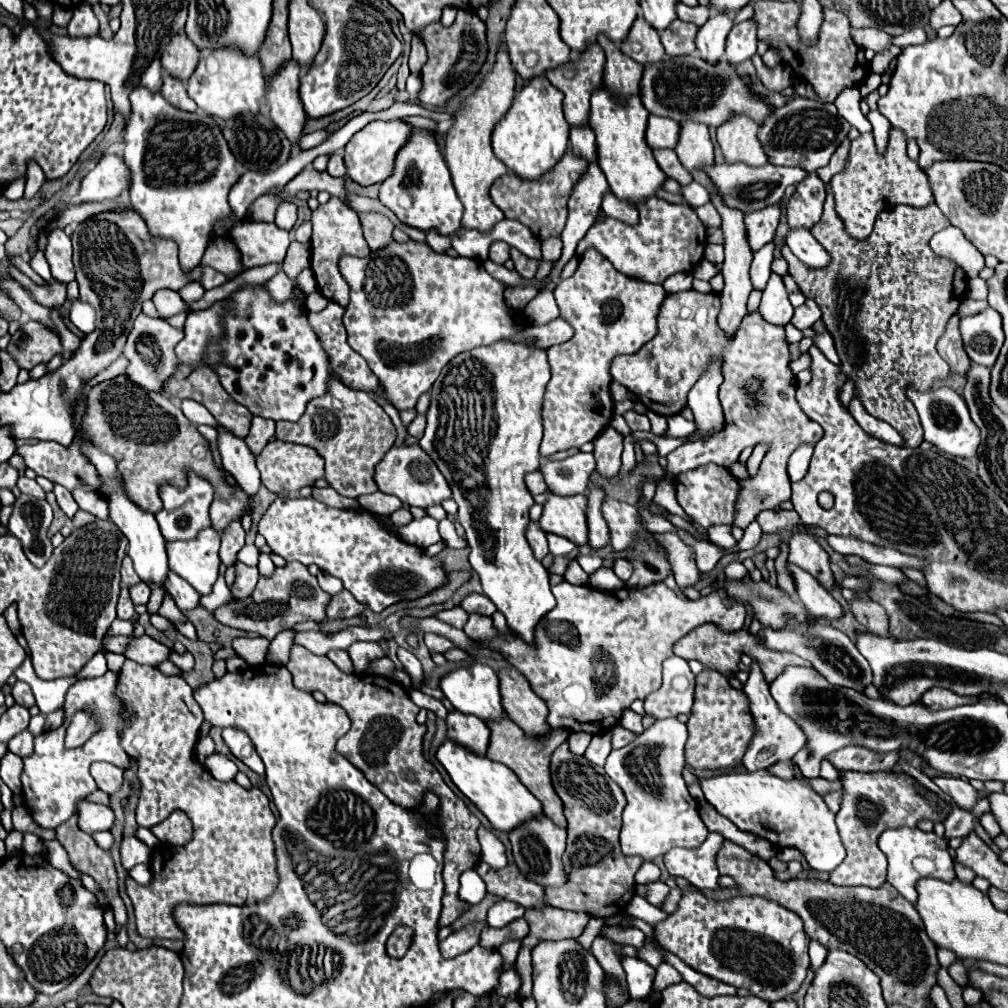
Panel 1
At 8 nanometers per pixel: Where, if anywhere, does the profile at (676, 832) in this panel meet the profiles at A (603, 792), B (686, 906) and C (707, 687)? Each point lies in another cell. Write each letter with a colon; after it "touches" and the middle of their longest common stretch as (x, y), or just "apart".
A: touches (621, 816)
B: apart
C: touches (685, 745)

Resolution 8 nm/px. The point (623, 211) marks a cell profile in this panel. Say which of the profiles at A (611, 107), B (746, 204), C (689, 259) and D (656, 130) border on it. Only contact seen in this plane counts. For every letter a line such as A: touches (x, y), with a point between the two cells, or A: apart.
A: touches (622, 200)
B: apart
C: touches (625, 223)
D: apart

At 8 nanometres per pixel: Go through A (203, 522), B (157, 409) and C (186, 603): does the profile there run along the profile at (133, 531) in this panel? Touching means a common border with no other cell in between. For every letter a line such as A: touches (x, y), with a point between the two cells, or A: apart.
A: touches (160, 528)
B: touches (119, 476)
C: touches (166, 580)

